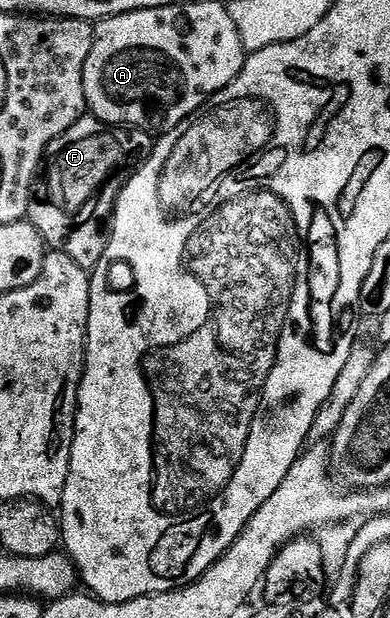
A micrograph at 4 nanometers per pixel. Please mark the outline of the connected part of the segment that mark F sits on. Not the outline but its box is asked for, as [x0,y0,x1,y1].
[29,114,155,270]

